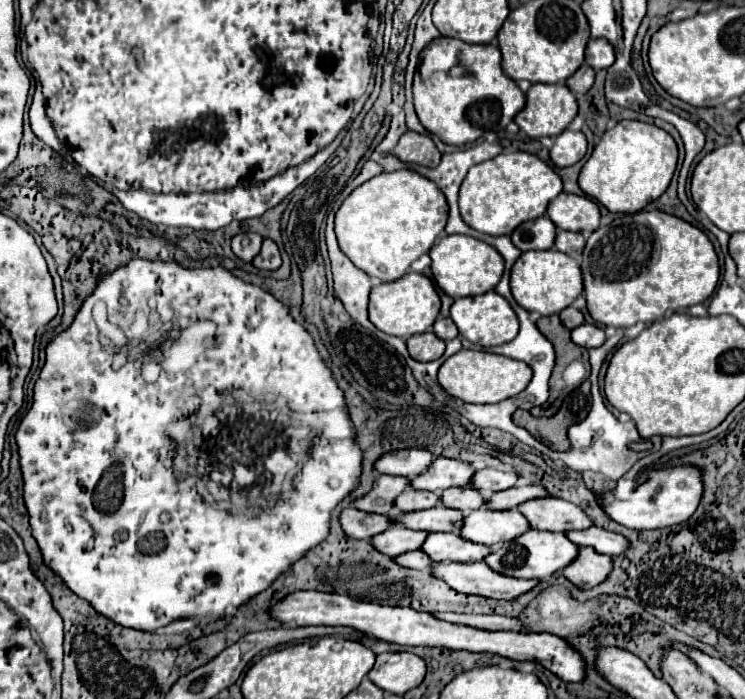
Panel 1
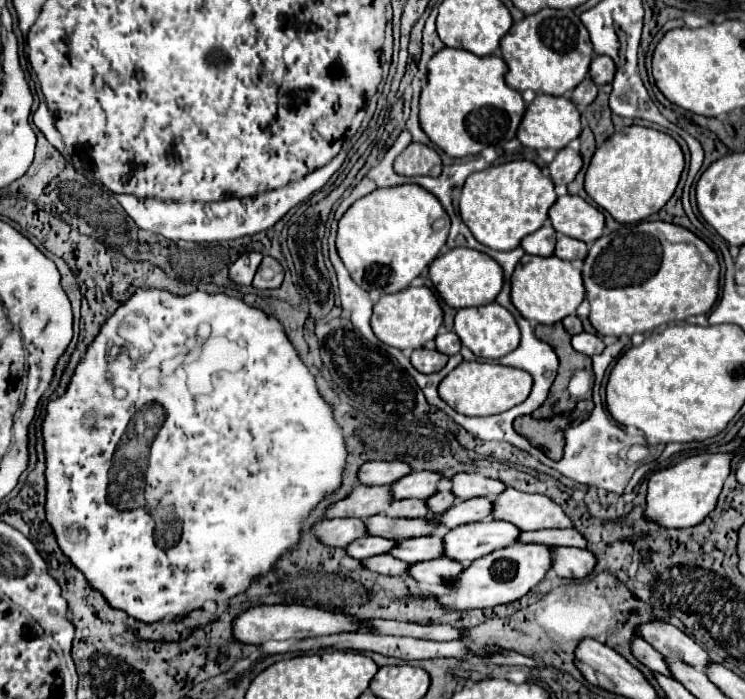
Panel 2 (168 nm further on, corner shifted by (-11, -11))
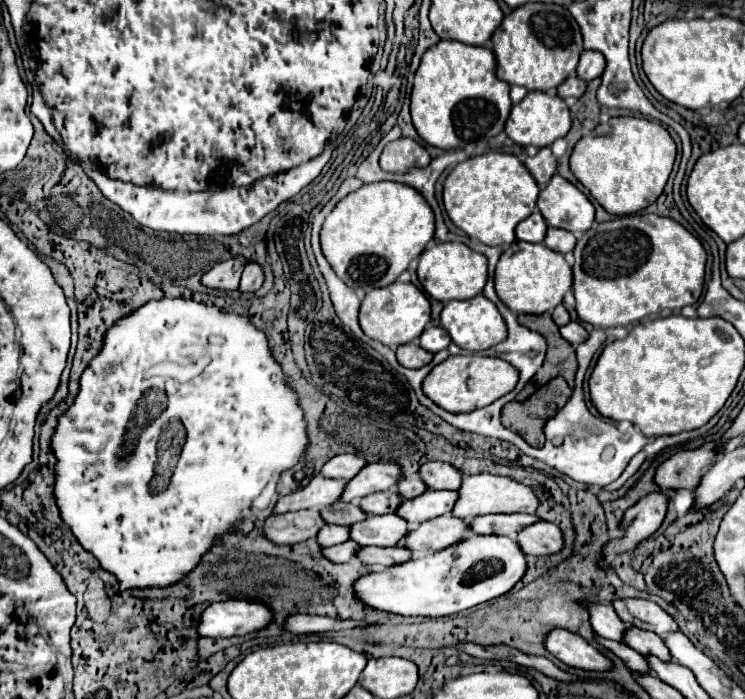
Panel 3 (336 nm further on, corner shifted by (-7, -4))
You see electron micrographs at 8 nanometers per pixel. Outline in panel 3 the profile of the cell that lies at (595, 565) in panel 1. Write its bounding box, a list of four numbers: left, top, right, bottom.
[517,520,565,556]

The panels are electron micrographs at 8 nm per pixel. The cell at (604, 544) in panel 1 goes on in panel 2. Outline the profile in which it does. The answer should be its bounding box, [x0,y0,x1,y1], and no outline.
[519,529,585,549]

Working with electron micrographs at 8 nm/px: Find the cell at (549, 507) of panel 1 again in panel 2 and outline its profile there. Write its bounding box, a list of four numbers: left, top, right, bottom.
[493,487,573,531]

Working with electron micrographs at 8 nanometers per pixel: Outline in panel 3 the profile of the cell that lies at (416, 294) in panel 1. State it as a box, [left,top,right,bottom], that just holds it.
[359,282,431,348]

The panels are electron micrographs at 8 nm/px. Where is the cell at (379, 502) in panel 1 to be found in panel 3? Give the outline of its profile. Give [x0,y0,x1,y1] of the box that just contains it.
[273,476,347,514]

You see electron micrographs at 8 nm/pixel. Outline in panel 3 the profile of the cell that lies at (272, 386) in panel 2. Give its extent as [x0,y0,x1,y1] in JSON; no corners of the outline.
[51,298,309,590]

